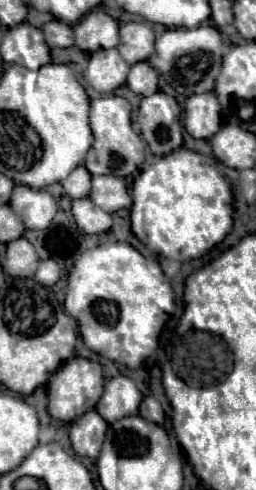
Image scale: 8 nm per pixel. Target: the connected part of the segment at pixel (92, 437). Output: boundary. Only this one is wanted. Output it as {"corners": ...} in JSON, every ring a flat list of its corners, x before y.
{"corners":[[91,409,83,417,75,419,71,425,71,433,69,433,75,453,97,459,99,449,103,445,105,429,107,429,107,423,103,421,103,417,99,417,99,413,95,413,95,409]]}

